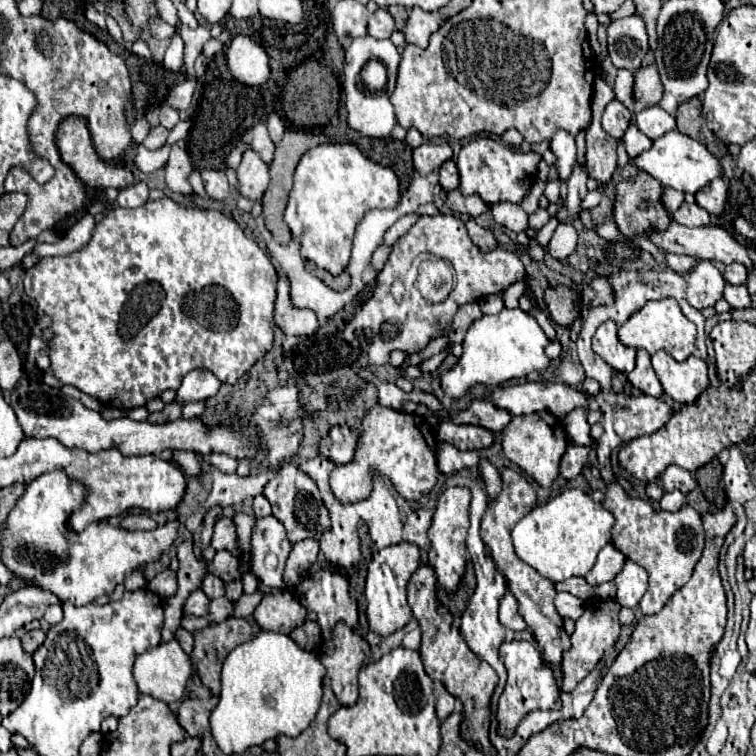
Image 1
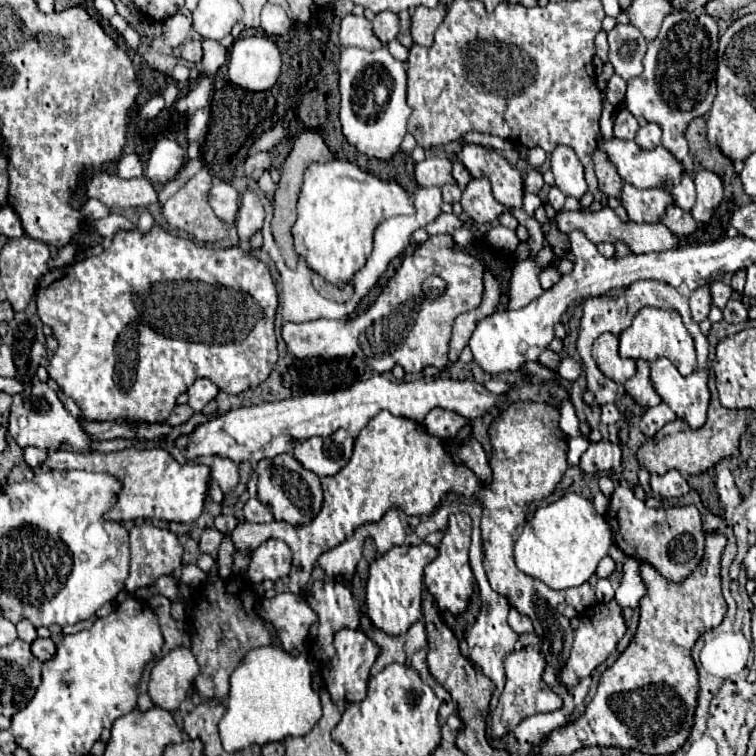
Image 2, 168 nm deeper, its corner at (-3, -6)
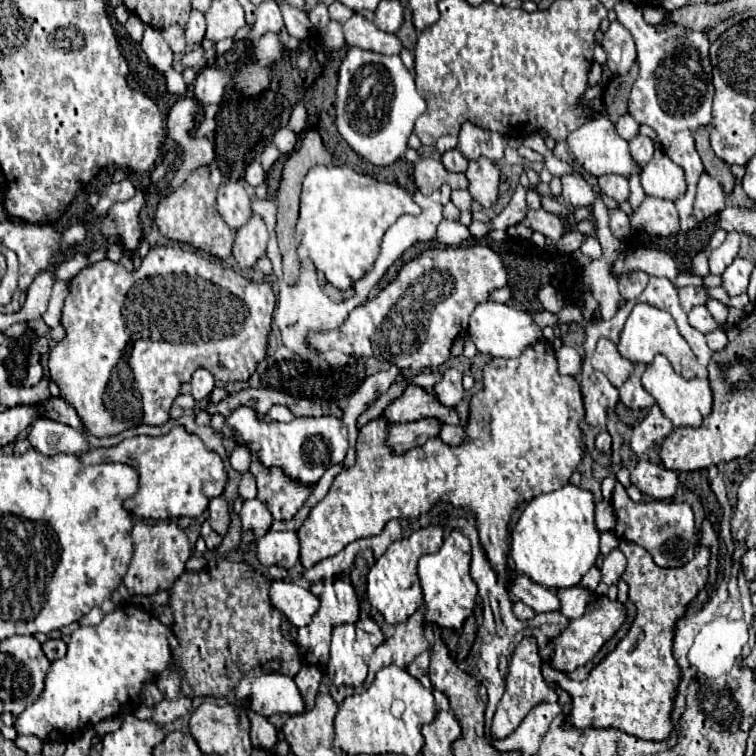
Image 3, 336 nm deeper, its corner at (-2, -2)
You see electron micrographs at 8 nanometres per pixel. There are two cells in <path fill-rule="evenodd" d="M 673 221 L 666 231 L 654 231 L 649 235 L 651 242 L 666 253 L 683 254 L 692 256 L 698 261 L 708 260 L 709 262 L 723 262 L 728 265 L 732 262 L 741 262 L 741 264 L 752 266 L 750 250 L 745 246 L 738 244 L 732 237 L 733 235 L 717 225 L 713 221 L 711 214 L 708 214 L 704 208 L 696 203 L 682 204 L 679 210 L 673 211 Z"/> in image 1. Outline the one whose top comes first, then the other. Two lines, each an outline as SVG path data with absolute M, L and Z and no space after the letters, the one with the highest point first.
M696 203L682 204L679 210L673 211L673 221L689 227L709 226L713 221L711 214Z
M672 221L666 231L651 232L649 239L666 253L692 256L698 261L708 260L709 262L714 262L714 260L717 260L725 265L732 262L741 262L741 264L749 267L752 266L750 250L738 244L732 236L726 228L722 228L722 226L717 225L714 221L709 226L702 227L683 226L676 221Z

